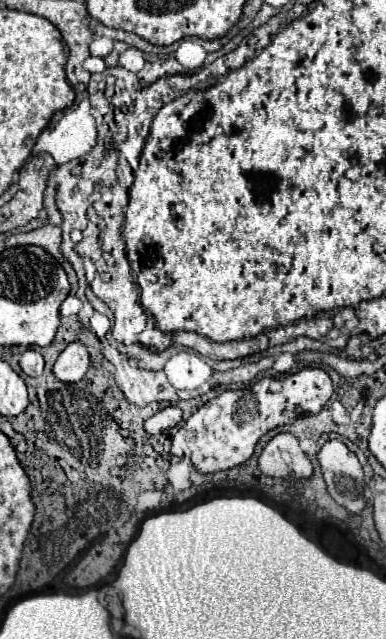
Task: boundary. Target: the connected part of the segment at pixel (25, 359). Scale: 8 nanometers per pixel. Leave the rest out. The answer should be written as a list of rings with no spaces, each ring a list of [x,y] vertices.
[[[25,350],[19,356],[19,366],[27,376],[39,376],[43,372],[43,356],[37,350]]]

